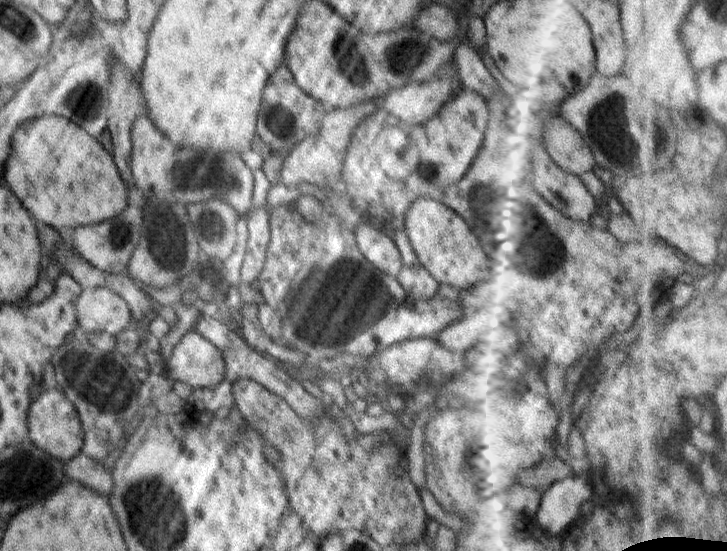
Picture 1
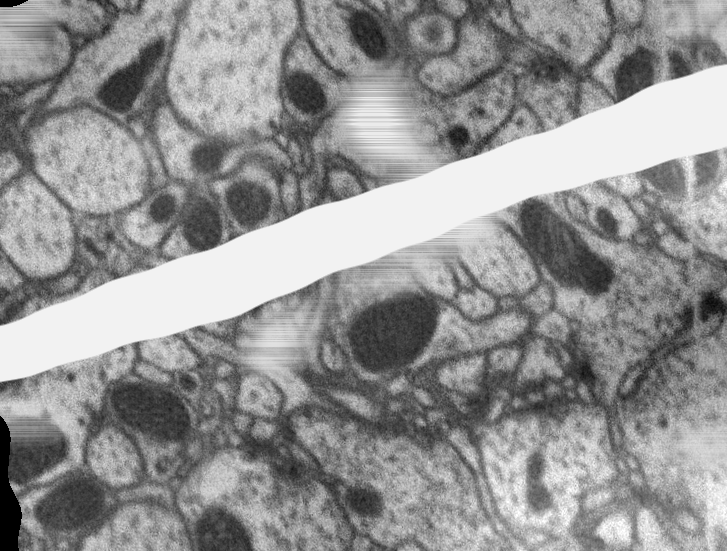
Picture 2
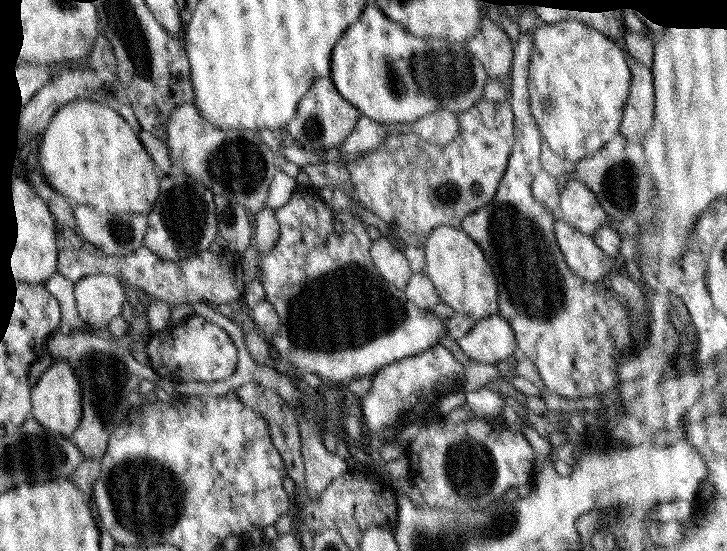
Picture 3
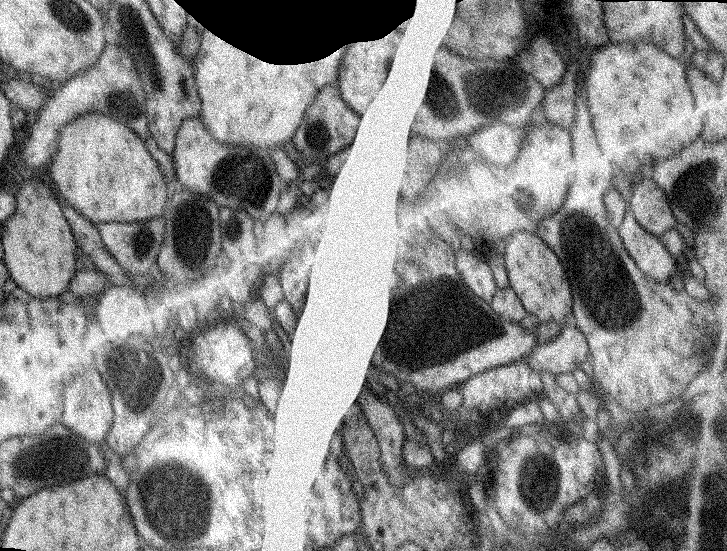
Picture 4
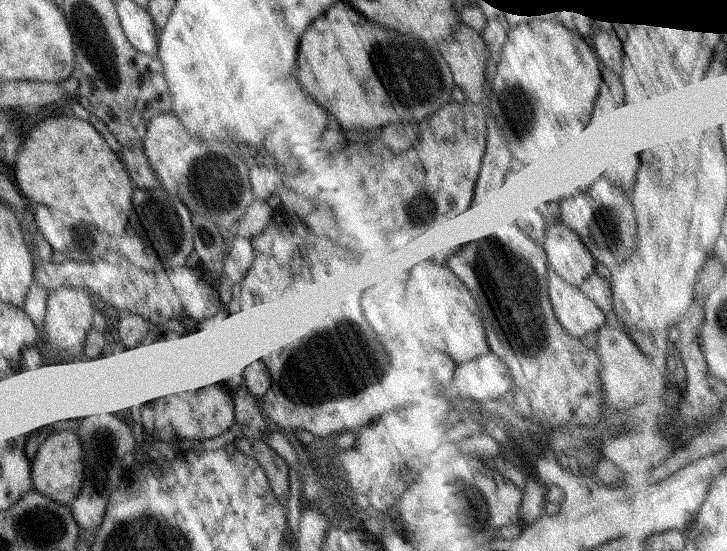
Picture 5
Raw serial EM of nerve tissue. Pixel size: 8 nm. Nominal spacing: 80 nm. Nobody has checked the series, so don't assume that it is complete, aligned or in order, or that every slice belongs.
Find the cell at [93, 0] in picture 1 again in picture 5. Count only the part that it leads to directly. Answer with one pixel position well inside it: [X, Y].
[140, 31]

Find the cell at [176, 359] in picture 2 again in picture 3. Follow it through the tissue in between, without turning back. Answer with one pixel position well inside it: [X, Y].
[99, 299]

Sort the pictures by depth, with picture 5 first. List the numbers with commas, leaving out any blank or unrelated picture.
5, 3, 4, 1, 2

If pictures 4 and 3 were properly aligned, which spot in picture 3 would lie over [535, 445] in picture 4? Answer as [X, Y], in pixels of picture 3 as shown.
[466, 439]

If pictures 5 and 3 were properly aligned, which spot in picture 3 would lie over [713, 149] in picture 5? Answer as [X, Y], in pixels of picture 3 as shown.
[726, 111]

